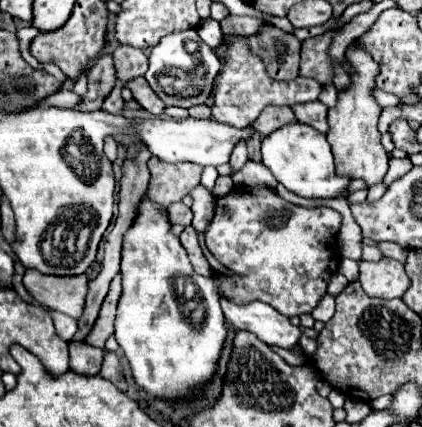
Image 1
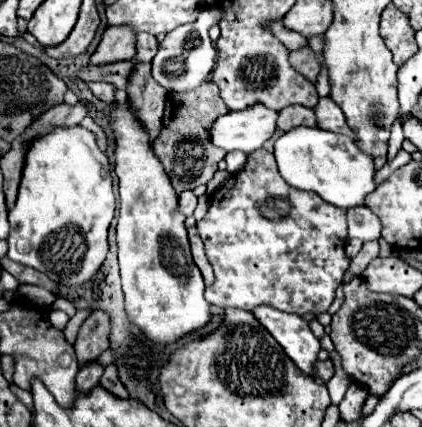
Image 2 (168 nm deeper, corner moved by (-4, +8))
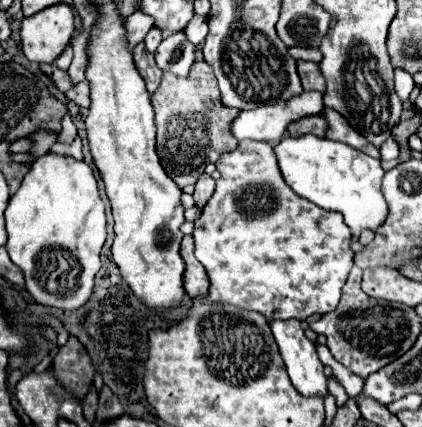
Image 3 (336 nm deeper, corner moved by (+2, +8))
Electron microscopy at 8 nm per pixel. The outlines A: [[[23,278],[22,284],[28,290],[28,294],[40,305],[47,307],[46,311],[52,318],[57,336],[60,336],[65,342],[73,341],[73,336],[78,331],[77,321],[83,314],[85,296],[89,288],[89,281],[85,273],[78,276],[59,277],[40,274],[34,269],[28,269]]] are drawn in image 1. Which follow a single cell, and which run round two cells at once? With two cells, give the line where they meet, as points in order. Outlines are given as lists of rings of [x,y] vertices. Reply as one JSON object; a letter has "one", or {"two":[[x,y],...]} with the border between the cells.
{"A":{"two":[[47,309],[50,308],[66,313],[76,321]]}}

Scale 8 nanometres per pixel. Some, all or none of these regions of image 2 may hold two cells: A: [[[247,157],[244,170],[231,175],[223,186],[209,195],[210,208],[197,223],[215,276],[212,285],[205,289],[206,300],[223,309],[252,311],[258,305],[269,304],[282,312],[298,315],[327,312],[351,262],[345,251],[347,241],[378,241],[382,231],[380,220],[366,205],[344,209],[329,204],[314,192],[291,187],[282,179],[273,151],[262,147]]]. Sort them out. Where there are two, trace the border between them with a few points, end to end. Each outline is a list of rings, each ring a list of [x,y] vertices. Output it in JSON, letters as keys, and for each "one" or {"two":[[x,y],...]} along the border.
{"A":{"two":[[347,209],[346,237],[348,239]]}}

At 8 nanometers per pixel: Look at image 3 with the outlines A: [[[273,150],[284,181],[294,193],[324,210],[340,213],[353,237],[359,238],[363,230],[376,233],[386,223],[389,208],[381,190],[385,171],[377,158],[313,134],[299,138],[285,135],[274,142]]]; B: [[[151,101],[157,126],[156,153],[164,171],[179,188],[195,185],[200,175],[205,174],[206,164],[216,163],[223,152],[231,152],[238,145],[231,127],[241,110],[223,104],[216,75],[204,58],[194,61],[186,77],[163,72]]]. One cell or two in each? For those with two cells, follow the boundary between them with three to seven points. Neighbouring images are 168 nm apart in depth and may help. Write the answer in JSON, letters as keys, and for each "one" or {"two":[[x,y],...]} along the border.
{"A":"one","B":"one"}

